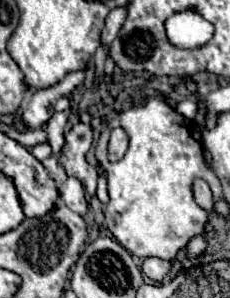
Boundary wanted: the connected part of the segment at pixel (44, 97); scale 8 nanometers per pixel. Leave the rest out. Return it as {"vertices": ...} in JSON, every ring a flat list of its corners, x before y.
{"vertices":[[71,71,65,75,65,79,61,79,59,83,47,87,47,89,35,89,31,93,31,97,27,99,25,111,21,121,27,127,43,127,55,113,53,105,59,97,69,95,75,87,79,87,85,81,85,71]]}

